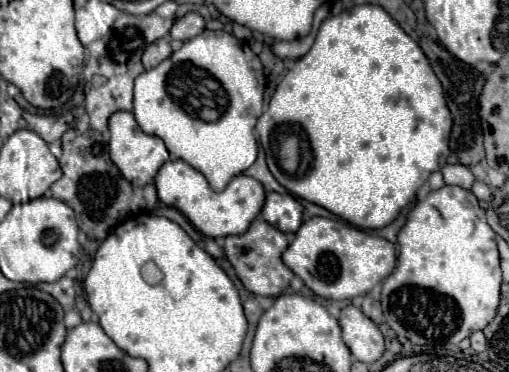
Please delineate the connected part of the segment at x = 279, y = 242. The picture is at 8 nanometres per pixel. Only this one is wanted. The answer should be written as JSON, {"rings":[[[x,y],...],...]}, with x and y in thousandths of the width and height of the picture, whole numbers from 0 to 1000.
{"rings":[[[515,583],[499,589],[491,616],[475,632],[452,632],[440,642],[440,685],[452,702],[452,712],[460,718],[468,750],[475,755],[479,777],[499,788],[499,793],[530,793],[530,798],[546,798],[554,782],[566,777],[578,734],[554,707],[554,680],[566,664],[566,637],[534,610],[530,599],[523,599]]]}

